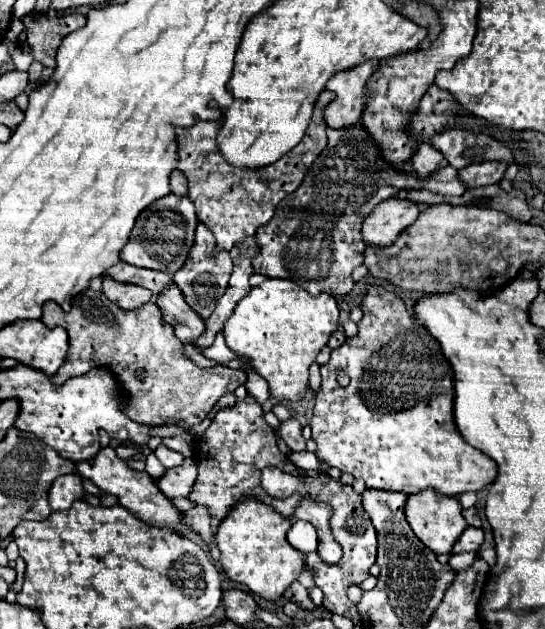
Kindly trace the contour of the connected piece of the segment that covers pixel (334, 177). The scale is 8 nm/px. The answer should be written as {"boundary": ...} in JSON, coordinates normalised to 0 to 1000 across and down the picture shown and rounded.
{"boundary":[[[662,197],[629,203],[629,207],[600,203],[600,219],[604,226],[596,242],[589,242],[589,248],[567,267],[556,293],[534,312],[523,312],[523,318],[516,318],[501,347],[486,359],[472,362],[468,382],[472,382],[475,401],[461,420],[468,432],[486,436],[494,442],[538,445],[574,471],[593,464],[607,471],[633,471],[648,461],[648,452],[651,452],[644,442],[648,426],[666,420],[670,388],[662,382],[662,356],[684,328],[692,328],[695,321],[710,315],[739,308],[750,299],[783,299],[813,312],[846,312],[857,302],[857,296],[846,289],[842,273],[831,264],[809,267],[809,273],[798,273],[787,286],[772,286],[772,283],[750,280],[747,273],[725,270],[721,264],[706,261],[706,254],[699,254],[695,248],[699,242],[692,229],[684,229],[681,216],[670,210],[670,203],[662,203]]]}

